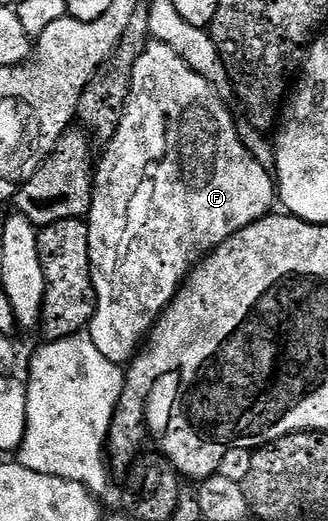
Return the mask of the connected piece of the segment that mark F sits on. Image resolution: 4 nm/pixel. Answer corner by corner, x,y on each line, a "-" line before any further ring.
149,42
145,45
145,53
135,62
135,70
131,78
129,101
125,107
123,118
119,122
119,130
104,145
105,153
101,156
101,165
96,165
95,175
91,180
91,199
87,213
87,227
89,230
89,277
93,283
93,298
95,307
93,319
90,320
87,334
95,342
99,354
107,358
112,364
128,365
137,355
143,341
149,335
149,329
157,323
165,307
173,300
177,289
185,283
186,276
193,271
195,265
202,258
218,248
227,238
231,238
239,230
249,224
270,215
272,204
275,204
275,180
270,171
258,163
241,145
239,130
233,126
233,120
223,105
213,106
214,89
197,72
191,70
175,50
166,44

